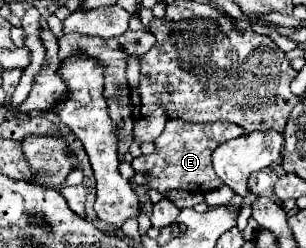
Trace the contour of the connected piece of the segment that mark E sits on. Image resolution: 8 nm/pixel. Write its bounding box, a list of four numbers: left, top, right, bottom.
[132,119,244,193]

